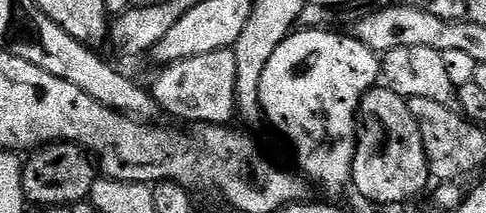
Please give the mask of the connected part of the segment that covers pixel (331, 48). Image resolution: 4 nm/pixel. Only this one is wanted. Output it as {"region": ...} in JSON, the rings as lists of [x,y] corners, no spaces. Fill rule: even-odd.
{"region":[[[302,27],[291,32],[276,47],[260,78],[265,120],[270,120],[290,144],[297,172],[315,186],[327,185],[330,189],[351,184],[362,100],[380,81],[379,54],[357,36],[345,37],[342,33],[326,27]]]}

